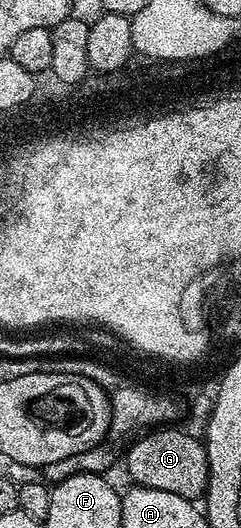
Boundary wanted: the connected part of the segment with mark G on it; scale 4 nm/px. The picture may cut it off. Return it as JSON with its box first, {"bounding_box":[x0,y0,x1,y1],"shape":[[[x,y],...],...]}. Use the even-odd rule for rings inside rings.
{"bounding_box":[124,426,209,502],"shape":[[[162,426],[134,439],[124,453],[124,464],[134,485],[167,490],[167,494],[179,494],[179,498],[194,502],[200,501],[205,495],[209,481],[207,450],[200,439],[192,437],[180,427]]]}

